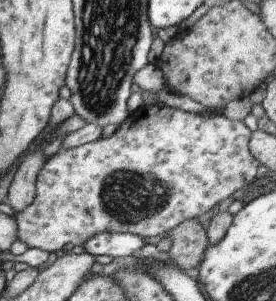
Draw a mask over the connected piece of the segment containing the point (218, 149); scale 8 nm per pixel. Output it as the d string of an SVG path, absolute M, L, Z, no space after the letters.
M142 105L125 117L125 120L118 124L114 129L109 130L97 140L85 142L81 146L73 147L72 149L59 150L51 155L37 173L34 182L34 197L33 200L19 212L16 212L16 233L18 240L25 243L28 248L40 248L45 252L55 252L59 249L75 250L82 246L83 241L88 241L91 235L97 233L129 233L141 238L147 236L161 236L179 223L186 220L196 218L203 212L207 212L219 200L234 197L239 195L242 189L250 185L255 180L257 166L260 164L251 156L247 149L247 140L250 139L251 131L242 121L231 120L225 115L203 116L203 111L184 111L178 108L166 107L165 105Z

